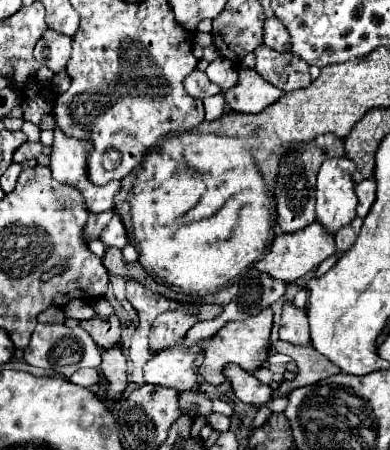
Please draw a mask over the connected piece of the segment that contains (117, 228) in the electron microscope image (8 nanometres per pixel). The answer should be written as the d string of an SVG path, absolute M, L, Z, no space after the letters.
M115 213L113 219L109 221L109 225L101 231L99 235L99 241L105 245L105 247L117 247L117 249L123 249L127 245L127 233L125 233L125 227L121 223L121 217Z

